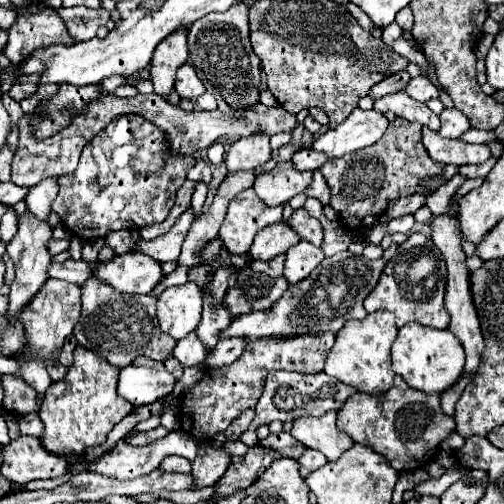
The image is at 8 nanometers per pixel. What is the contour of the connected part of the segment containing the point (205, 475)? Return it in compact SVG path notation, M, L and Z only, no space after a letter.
M202 443L204 447L198 451L198 457L192 461L192 475L194 475L194 485L200 487L212 487L232 465L232 455L224 449L210 447Z

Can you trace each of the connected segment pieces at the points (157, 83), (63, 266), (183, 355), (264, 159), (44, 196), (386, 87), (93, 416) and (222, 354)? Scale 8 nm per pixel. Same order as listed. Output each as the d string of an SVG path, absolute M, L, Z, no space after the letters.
M188 27L178 29L178 33L170 33L170 37L162 39L158 49L154 51L150 63L150 77L154 83L154 91L162 97L166 97L174 89L174 77L178 65L186 63L188 57L186 35L188 35Z
M68 259L64 263L52 263L48 275L54 279L64 279L64 281L70 281L76 285L84 285L86 279L92 277L94 265L96 263L86 263L84 259L80 259L80 261Z
M190 333L190 337L184 337L178 341L174 353L172 353L184 367L190 365L202 365L204 363L204 345L198 339L196 333Z
M258 133L258 135L242 137L236 143L232 143L226 153L228 173L258 169L264 163L268 163L272 159L272 149L270 149L268 139L270 139L268 135Z
M50 177L46 181L40 181L38 185L34 185L28 191L28 195L26 195L24 201L26 201L26 211L32 217L36 217L40 221L46 221L48 219L48 215L52 211L50 205L52 205L56 193L58 193L58 183L56 181L58 181L56 177Z
M398 71L398 73L394 73L394 75L382 79L378 85L374 85L374 87L370 89L368 97L370 97L372 101L376 101L376 99L380 99L380 97L384 97L384 95L402 91L408 81L410 81L410 75L408 75L406 71Z
M74 349L74 363L68 367L64 379L52 383L40 403L40 419L44 423L42 445L54 455L82 455L86 447L94 447L106 441L106 435L116 423L120 423L134 407L130 401L116 393L120 369L102 361L102 357L82 349Z
M224 339L220 341L216 347L214 347L214 353L206 357L206 365L230 365L238 359L238 355L244 351L246 347L246 339L238 339L238 347L234 345L232 349L232 341L230 339Z

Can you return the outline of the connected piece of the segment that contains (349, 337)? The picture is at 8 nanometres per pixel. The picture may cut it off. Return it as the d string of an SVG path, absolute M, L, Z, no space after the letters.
M376 311L360 321L348 321L336 333L336 343L328 353L324 373L366 395L378 397L386 393L394 381L394 371L390 367L390 347L396 339L396 333L398 329L394 323L394 313L390 311Z

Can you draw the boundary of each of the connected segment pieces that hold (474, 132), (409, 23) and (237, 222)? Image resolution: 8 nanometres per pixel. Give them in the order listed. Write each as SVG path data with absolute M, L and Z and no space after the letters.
M470 129L468 133L460 136L462 141L468 141L468 143L492 143L492 141L498 141L498 137L494 135L494 131L485 131L479 129Z
M409 7L401 9L396 17L395 21L400 25L403 31L411 31L413 27L414 17Z
M244 189L242 193L238 193L230 205L228 205L228 213L224 217L224 223L220 227L220 233L218 237L224 241L224 247L230 251L230 253L236 253L236 255L242 255L242 253L248 253L250 251L250 245L252 245L252 239L254 235L272 225L272 223L278 223L282 221L282 205L278 207L268 207L266 203L262 203L258 199L258 195L254 193L254 189Z

